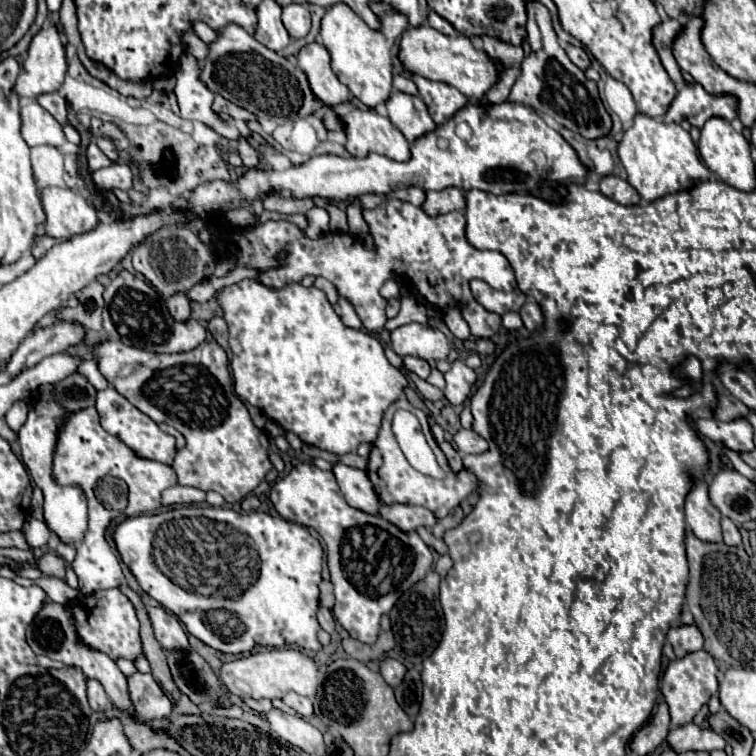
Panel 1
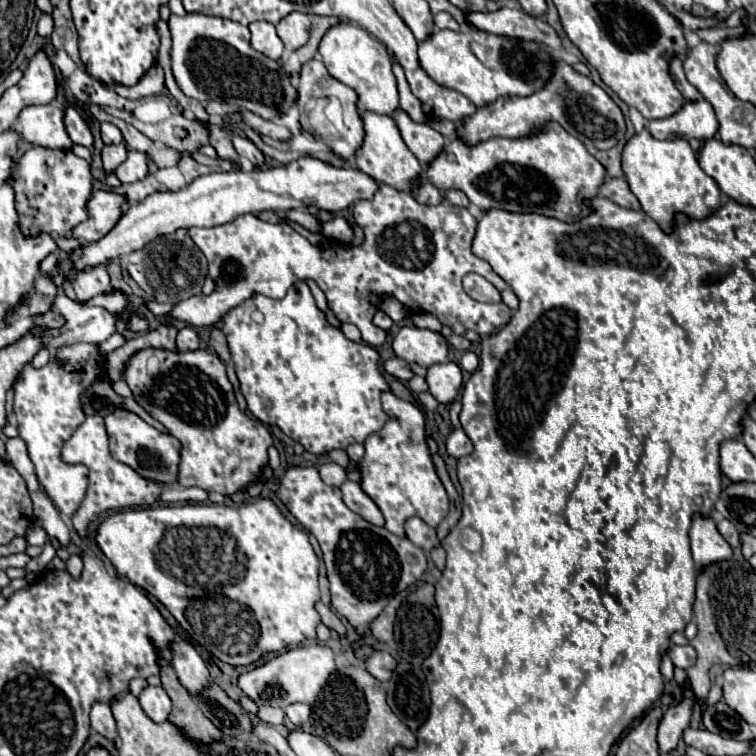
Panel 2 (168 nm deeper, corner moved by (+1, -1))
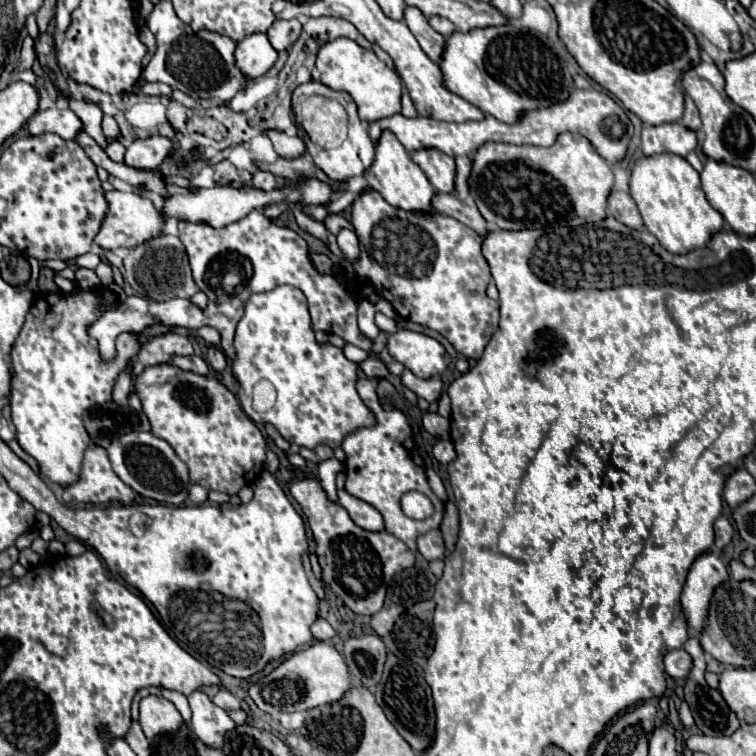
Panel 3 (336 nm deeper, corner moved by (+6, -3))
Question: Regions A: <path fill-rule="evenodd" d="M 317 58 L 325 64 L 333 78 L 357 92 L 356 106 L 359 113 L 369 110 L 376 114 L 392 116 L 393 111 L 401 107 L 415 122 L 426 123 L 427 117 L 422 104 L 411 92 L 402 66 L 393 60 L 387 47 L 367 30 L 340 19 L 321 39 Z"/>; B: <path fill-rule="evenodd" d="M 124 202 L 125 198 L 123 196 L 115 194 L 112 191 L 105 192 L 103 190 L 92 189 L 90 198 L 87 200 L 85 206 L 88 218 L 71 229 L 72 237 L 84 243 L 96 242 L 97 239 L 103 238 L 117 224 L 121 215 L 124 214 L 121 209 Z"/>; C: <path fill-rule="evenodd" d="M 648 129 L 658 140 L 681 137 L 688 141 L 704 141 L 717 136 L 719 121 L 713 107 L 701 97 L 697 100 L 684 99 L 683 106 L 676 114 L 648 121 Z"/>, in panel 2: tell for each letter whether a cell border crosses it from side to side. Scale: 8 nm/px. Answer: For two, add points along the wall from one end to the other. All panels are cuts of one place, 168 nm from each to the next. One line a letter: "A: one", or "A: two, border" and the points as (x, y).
A: two, border (393, 60), (391, 71), (396, 81), (399, 106)
B: one
C: one

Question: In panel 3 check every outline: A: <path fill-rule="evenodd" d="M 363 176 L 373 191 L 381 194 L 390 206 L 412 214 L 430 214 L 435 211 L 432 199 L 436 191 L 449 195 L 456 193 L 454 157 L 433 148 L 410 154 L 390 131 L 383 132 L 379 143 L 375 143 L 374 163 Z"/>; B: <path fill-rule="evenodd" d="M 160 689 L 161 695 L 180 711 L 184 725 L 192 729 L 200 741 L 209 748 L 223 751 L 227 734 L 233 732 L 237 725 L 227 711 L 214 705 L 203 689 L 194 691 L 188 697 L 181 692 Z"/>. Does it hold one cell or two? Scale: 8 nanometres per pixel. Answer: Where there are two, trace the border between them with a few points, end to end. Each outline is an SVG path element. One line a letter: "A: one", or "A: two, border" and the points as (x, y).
A: two, border (411, 154), (411, 160), (437, 190)
B: two, border (188, 697), (187, 702), (191, 710), (191, 728)

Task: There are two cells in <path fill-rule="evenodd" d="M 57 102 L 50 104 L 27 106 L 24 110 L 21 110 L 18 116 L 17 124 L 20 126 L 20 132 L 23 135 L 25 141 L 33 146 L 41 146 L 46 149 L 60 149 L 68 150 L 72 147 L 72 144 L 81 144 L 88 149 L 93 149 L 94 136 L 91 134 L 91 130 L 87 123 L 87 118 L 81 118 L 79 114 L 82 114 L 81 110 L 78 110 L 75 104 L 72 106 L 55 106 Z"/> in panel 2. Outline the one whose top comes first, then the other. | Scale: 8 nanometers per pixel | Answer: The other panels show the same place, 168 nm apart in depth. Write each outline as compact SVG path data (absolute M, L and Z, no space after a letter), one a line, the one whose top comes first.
M56 104L27 106L21 110L17 124L25 141L46 149L68 150L72 147L63 122L63 106L60 104L59 108Z
M75 104L67 107L63 106L62 117L66 134L68 134L73 143L93 149L94 136L91 134L87 118L84 117L83 120L79 114L82 114L82 112L76 108Z

